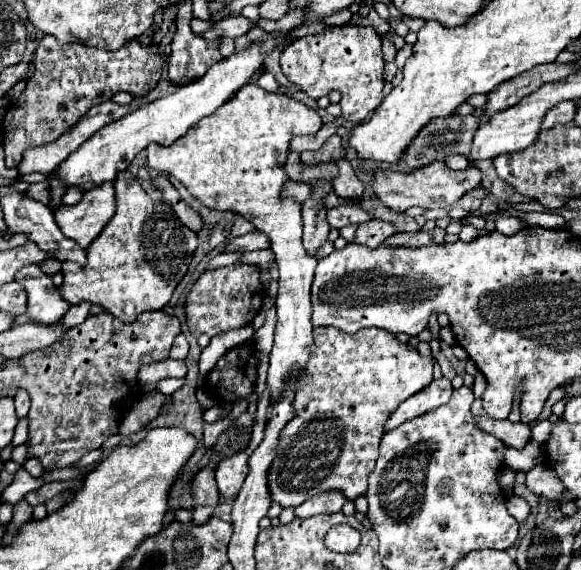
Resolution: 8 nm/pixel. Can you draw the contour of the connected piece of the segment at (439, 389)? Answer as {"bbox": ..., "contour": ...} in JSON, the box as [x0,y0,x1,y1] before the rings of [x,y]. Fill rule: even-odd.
{"bbox":[386,377,452,431],"contour":[[[446,377],[442,379],[434,379],[428,387],[424,387],[420,393],[414,393],[410,399],[406,399],[394,413],[392,417],[388,419],[388,425],[386,425],[386,431],[392,431],[396,429],[398,425],[402,425],[404,421],[410,421],[414,417],[420,417],[444,403],[450,401],[450,395],[452,395],[452,385]]]}

